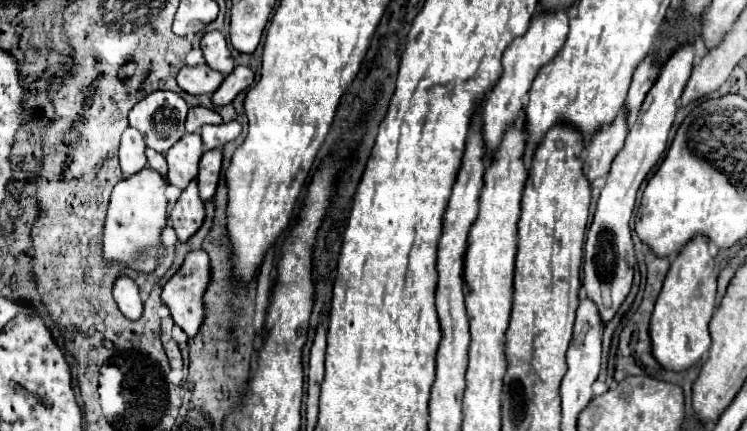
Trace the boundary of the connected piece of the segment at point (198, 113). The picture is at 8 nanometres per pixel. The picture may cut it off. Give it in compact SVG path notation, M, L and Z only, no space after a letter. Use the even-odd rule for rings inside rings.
M202 106L190 108L186 118L186 132L198 132L198 128L202 128L204 124L222 124L222 116Z

